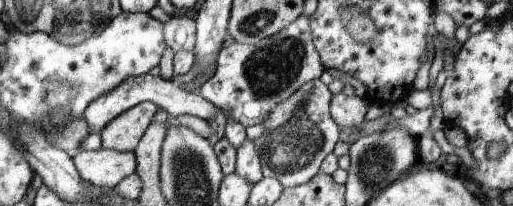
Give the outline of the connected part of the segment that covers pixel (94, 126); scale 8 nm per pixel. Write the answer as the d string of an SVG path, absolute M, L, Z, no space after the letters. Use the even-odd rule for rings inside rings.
M148 73L147 75L126 81L108 96L99 98L96 102L93 102L88 107L85 115L85 121L88 123L89 131L100 135L104 127L116 117L122 116L132 107L148 101L155 102L156 105L173 118L183 114L189 114L203 118L204 120L208 119L209 121L217 112L220 112L210 101L204 100L199 94L185 92L177 83L170 80L165 81L162 77L154 77L154 75Z

